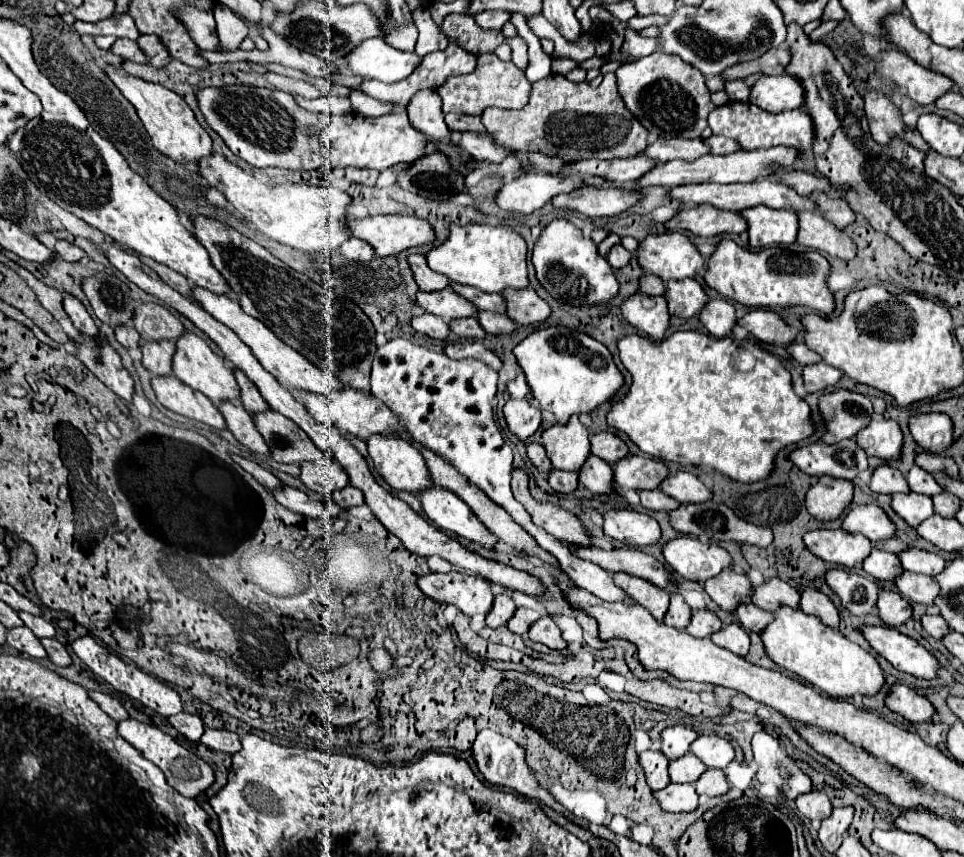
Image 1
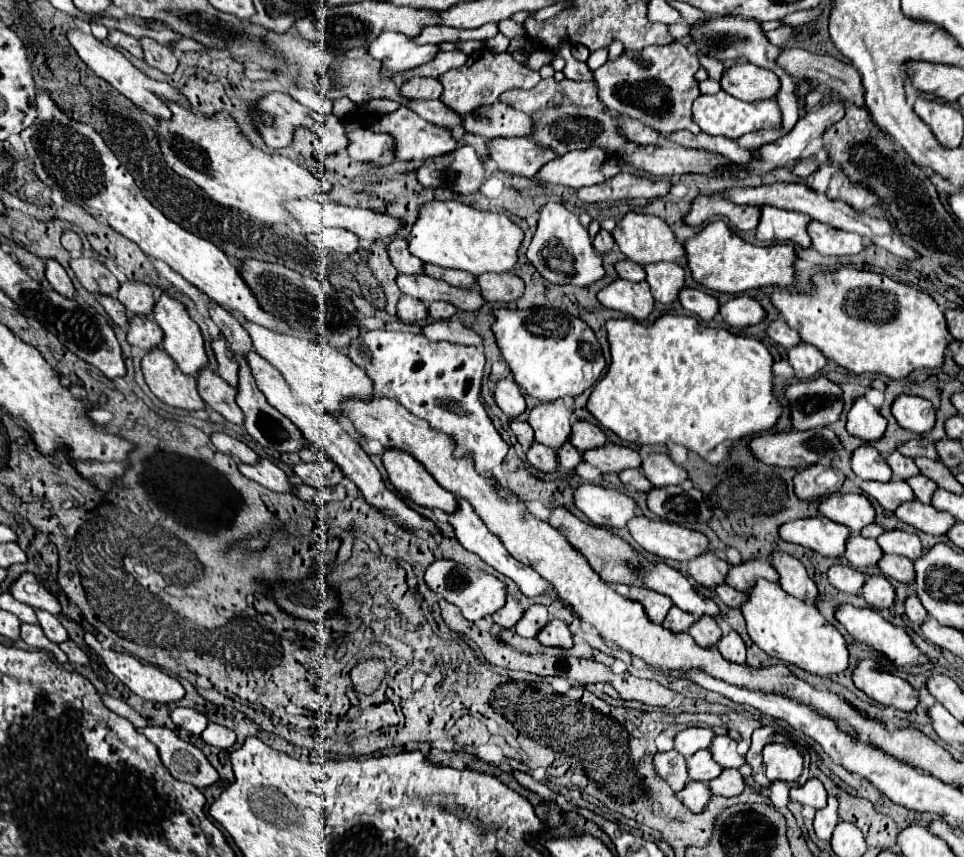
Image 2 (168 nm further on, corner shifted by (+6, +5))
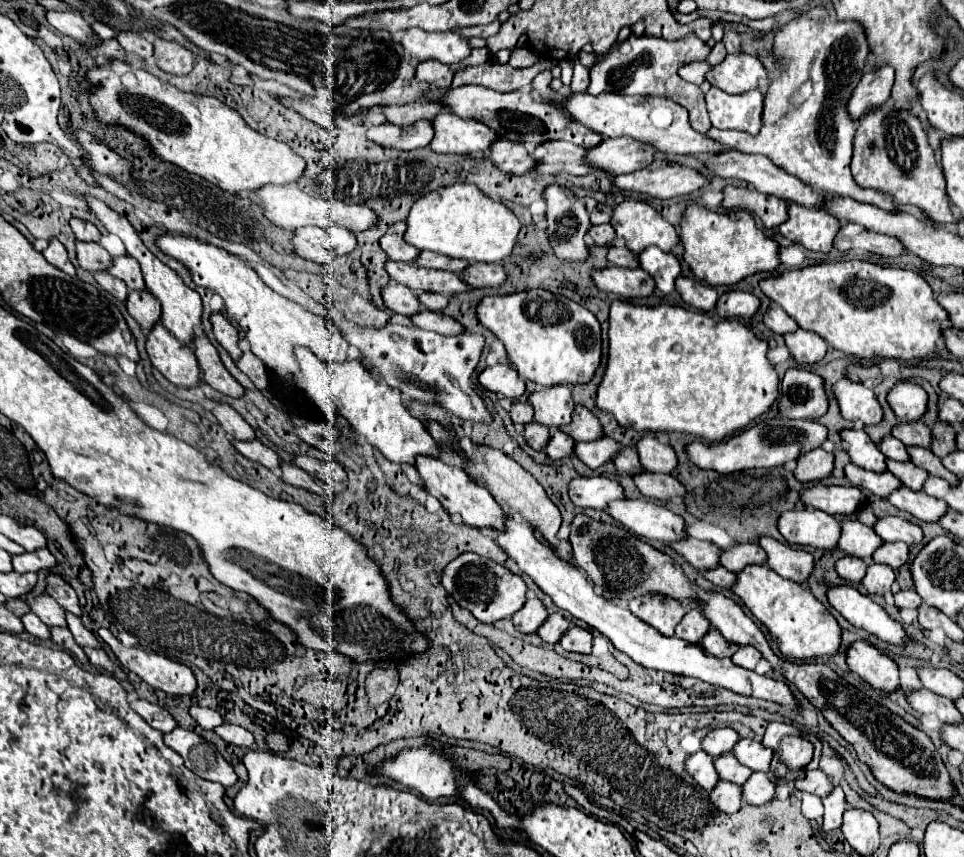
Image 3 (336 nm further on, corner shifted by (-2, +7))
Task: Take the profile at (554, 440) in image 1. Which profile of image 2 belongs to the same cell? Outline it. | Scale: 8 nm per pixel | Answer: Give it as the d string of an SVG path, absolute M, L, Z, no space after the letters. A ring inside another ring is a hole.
M556 400L534 408L528 416L528 424L536 434L536 442L542 442L544 446L558 450L558 446L562 446L562 442L568 442L572 434L570 418L572 412L564 406L562 400Z

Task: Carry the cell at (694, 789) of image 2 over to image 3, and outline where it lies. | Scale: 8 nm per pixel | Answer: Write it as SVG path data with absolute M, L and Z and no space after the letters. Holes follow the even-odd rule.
M722 780L710 792L710 800L720 812L738 812L738 808L742 808L742 790L738 784Z

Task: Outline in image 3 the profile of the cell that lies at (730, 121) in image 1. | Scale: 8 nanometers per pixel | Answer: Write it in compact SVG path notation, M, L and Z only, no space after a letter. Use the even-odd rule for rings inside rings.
M720 88L706 92L708 114L714 128L732 128L758 134L762 126L762 92L750 90L742 94L728 94Z

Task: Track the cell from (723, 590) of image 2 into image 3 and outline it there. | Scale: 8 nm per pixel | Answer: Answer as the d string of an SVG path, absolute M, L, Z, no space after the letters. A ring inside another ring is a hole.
M718 566L718 568L714 568L714 570L704 570L702 576L704 576L706 580L710 580L714 586L724 586L724 588L730 588L730 586L734 584L732 580L736 580L736 574L728 572L724 566Z

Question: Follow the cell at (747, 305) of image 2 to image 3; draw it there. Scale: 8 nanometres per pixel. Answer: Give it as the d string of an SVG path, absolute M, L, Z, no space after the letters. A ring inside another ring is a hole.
M726 290L716 304L716 312L720 318L750 318L760 306L760 300L750 294L750 292L742 292L742 290Z

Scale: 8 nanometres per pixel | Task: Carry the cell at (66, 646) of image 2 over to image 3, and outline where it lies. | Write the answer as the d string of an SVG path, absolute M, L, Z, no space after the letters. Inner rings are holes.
M84 648L84 652L88 654L88 658L90 658L90 664L92 664L92 666L102 668L102 670L106 670L106 672L110 672L110 674L114 674L114 672L116 672L116 662L114 662L114 660L112 660L104 650Z

